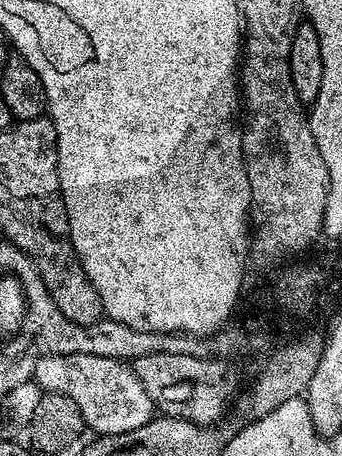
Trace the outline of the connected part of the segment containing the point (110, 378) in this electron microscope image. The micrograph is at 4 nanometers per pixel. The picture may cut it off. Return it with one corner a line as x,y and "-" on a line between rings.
91,355
44,357
34,366
33,382
39,383
43,392
70,397
79,406
85,426
98,437
132,433
156,415
152,397
144,393
144,385
140,385
131,364
120,359

